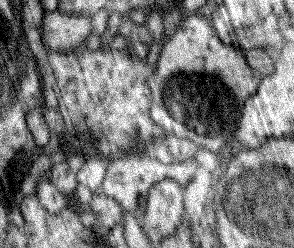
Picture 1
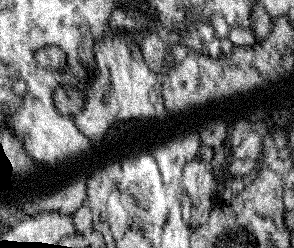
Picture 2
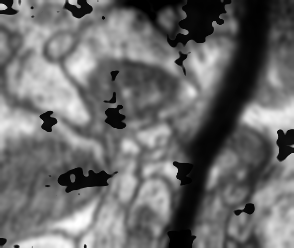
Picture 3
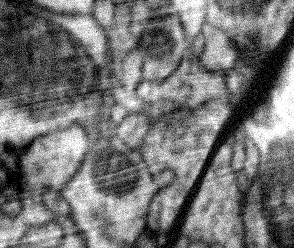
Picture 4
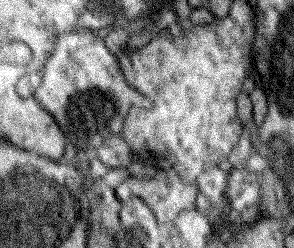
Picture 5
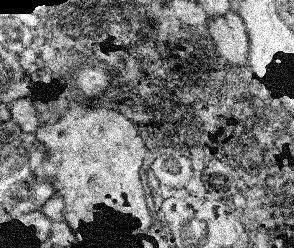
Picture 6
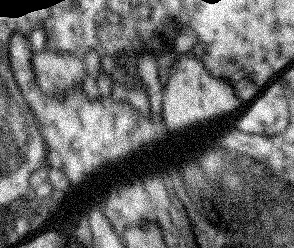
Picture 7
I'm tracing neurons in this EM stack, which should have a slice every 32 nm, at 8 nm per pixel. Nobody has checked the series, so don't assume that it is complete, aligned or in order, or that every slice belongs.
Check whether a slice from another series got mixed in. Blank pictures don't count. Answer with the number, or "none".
6

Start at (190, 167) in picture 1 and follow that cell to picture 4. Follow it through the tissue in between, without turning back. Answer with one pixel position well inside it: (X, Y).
(190, 85)

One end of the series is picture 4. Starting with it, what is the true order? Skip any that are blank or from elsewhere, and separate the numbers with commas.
4, 5, 2, 3, 7, 1

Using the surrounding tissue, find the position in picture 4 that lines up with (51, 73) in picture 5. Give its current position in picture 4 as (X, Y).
(81, 214)

